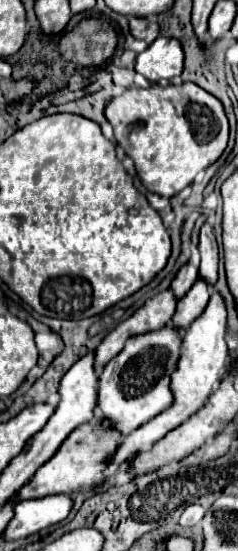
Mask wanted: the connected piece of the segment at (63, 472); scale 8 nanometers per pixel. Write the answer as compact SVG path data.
M99 420L95 424L81 424L77 426L67 438L65 442L59 446L59 450L53 454L51 460L47 460L37 474L33 476L33 480L29 482L29 486L23 486L17 494L17 500L25 500L25 498L43 498L43 496L51 496L51 494L63 494L63 492L73 492L73 490L95 490L99 486L103 486L103 482L107 480L105 470L109 468L111 456L117 450L121 440L121 432L115 430L109 422Z

